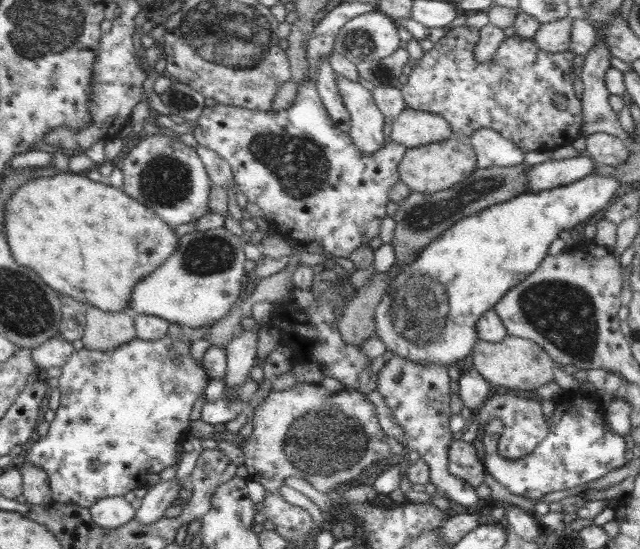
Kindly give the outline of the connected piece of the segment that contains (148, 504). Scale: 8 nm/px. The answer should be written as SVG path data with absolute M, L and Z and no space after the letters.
M174 480L161 481L147 489L142 505L136 511L136 520L142 526L155 524L164 516L165 510L178 498L182 485Z

